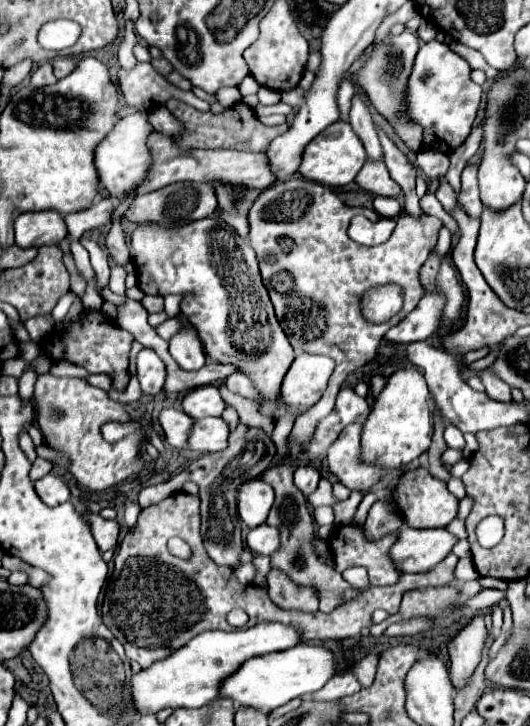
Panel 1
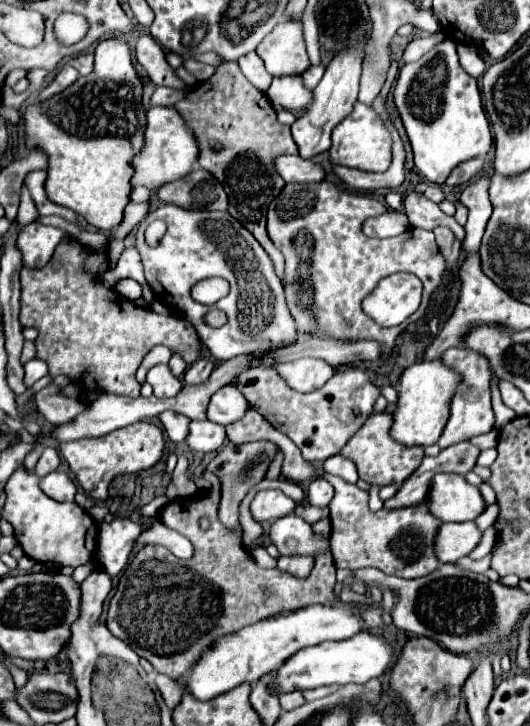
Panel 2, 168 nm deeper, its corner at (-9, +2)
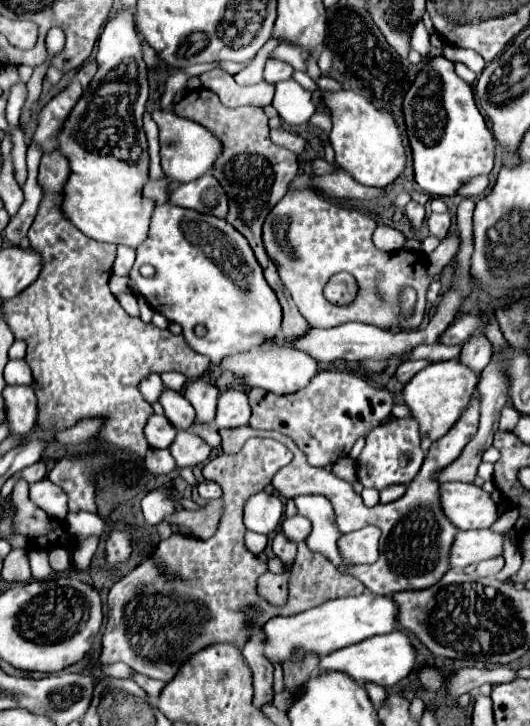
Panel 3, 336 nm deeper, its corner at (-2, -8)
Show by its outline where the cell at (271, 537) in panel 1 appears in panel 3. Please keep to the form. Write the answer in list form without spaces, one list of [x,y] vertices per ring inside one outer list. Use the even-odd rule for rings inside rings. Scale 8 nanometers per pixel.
[[[296,515],[296,517],[290,517],[290,519],[286,517],[282,521],[280,529],[286,535],[286,539],[292,541],[292,543],[300,543],[300,541],[304,541],[310,535],[310,523],[302,515]]]

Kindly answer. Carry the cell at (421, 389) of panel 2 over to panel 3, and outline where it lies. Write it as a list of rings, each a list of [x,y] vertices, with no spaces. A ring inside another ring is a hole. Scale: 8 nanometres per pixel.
[[[456,359],[452,361],[436,361],[430,363],[426,369],[418,371],[410,383],[404,385],[402,397],[406,407],[410,409],[412,419],[420,425],[420,437],[430,437],[430,441],[440,439],[448,433],[454,421],[460,417],[462,409],[468,405],[470,395],[478,383],[478,377],[468,367],[460,365]]]

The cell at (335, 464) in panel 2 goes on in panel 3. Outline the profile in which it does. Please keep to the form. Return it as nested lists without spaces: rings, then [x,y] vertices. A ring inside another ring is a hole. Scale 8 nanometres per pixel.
[[[352,457],[338,459],[338,461],[330,467],[330,471],[332,471],[336,477],[340,477],[340,479],[344,479],[344,481],[348,481],[348,483],[354,483],[354,481],[356,481],[356,473],[354,473],[354,459],[352,459]]]

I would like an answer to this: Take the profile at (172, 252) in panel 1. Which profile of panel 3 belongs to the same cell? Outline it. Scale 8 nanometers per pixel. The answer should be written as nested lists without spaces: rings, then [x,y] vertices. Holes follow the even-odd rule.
[[[170,203],[156,207],[150,219],[148,237],[136,249],[136,263],[130,271],[130,277],[136,283],[138,291],[146,297],[150,307],[162,313],[168,321],[180,323],[186,343],[196,353],[206,355],[212,361],[212,365],[222,365],[226,357],[232,357],[242,351],[250,351],[252,347],[258,347],[260,343],[264,345],[280,331],[282,307],[276,299],[276,293],[268,287],[262,275],[262,267],[258,265],[246,237],[240,235],[224,219],[202,215],[198,211],[176,207]],[[142,263],[150,263],[156,269],[156,273],[152,277],[142,277],[138,273]],[[198,323],[202,323],[208,329],[204,337],[194,335],[194,327]]]

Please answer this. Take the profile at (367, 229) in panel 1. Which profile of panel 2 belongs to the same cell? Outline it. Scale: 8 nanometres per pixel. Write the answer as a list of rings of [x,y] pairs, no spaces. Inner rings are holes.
[[[389,209],[387,213],[379,215],[379,217],[371,217],[365,221],[363,225],[363,233],[369,237],[395,237],[403,231],[409,229],[409,221],[407,215],[403,211],[393,211]]]

